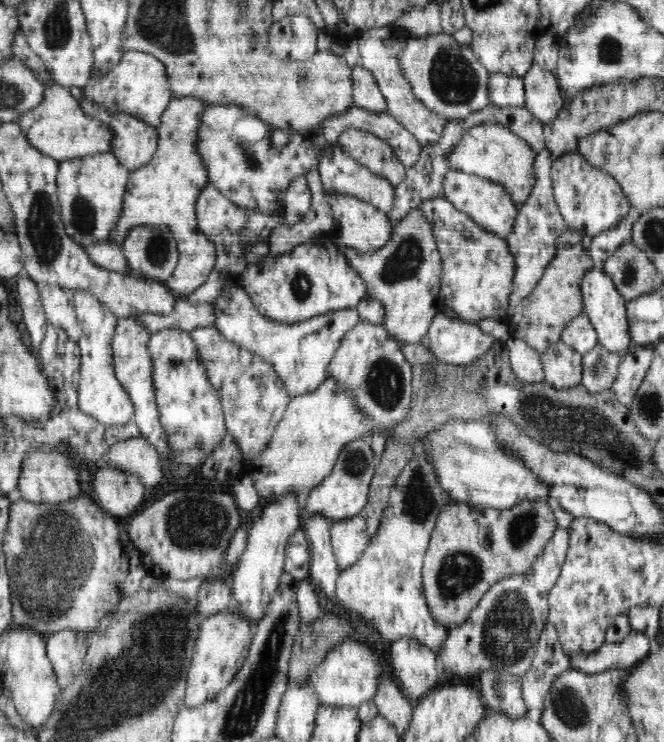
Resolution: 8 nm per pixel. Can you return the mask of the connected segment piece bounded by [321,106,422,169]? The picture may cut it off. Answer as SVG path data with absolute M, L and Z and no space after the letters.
M354 106L344 115L326 118L321 126L324 139L329 144L337 142L340 134L348 128L370 132L390 145L406 169L418 162L421 153L422 145L418 140L388 112L374 113Z

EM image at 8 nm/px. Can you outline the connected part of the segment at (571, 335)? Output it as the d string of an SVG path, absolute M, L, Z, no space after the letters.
M585 314L578 315L572 321L568 321L565 328L562 329L560 339L566 346L582 355L599 342L596 329Z

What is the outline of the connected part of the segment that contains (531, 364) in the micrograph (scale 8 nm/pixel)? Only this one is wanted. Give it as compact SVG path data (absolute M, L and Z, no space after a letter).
M509 338L506 346L511 368L519 380L526 383L540 383L545 380L541 353L522 339Z

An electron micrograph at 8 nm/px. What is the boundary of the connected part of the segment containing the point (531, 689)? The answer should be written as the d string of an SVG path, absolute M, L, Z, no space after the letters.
M549 621L539 636L538 647L530 670L521 677L521 693L530 720L541 722L544 700L554 679L571 669L571 660L564 653L557 629Z

